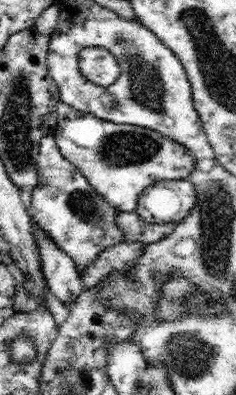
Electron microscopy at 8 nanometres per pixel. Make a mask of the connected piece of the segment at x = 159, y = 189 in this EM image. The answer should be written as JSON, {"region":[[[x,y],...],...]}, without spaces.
{"region":[[[188,179],[154,183],[138,195],[135,212],[148,223],[179,222],[196,203],[194,184]]]}

